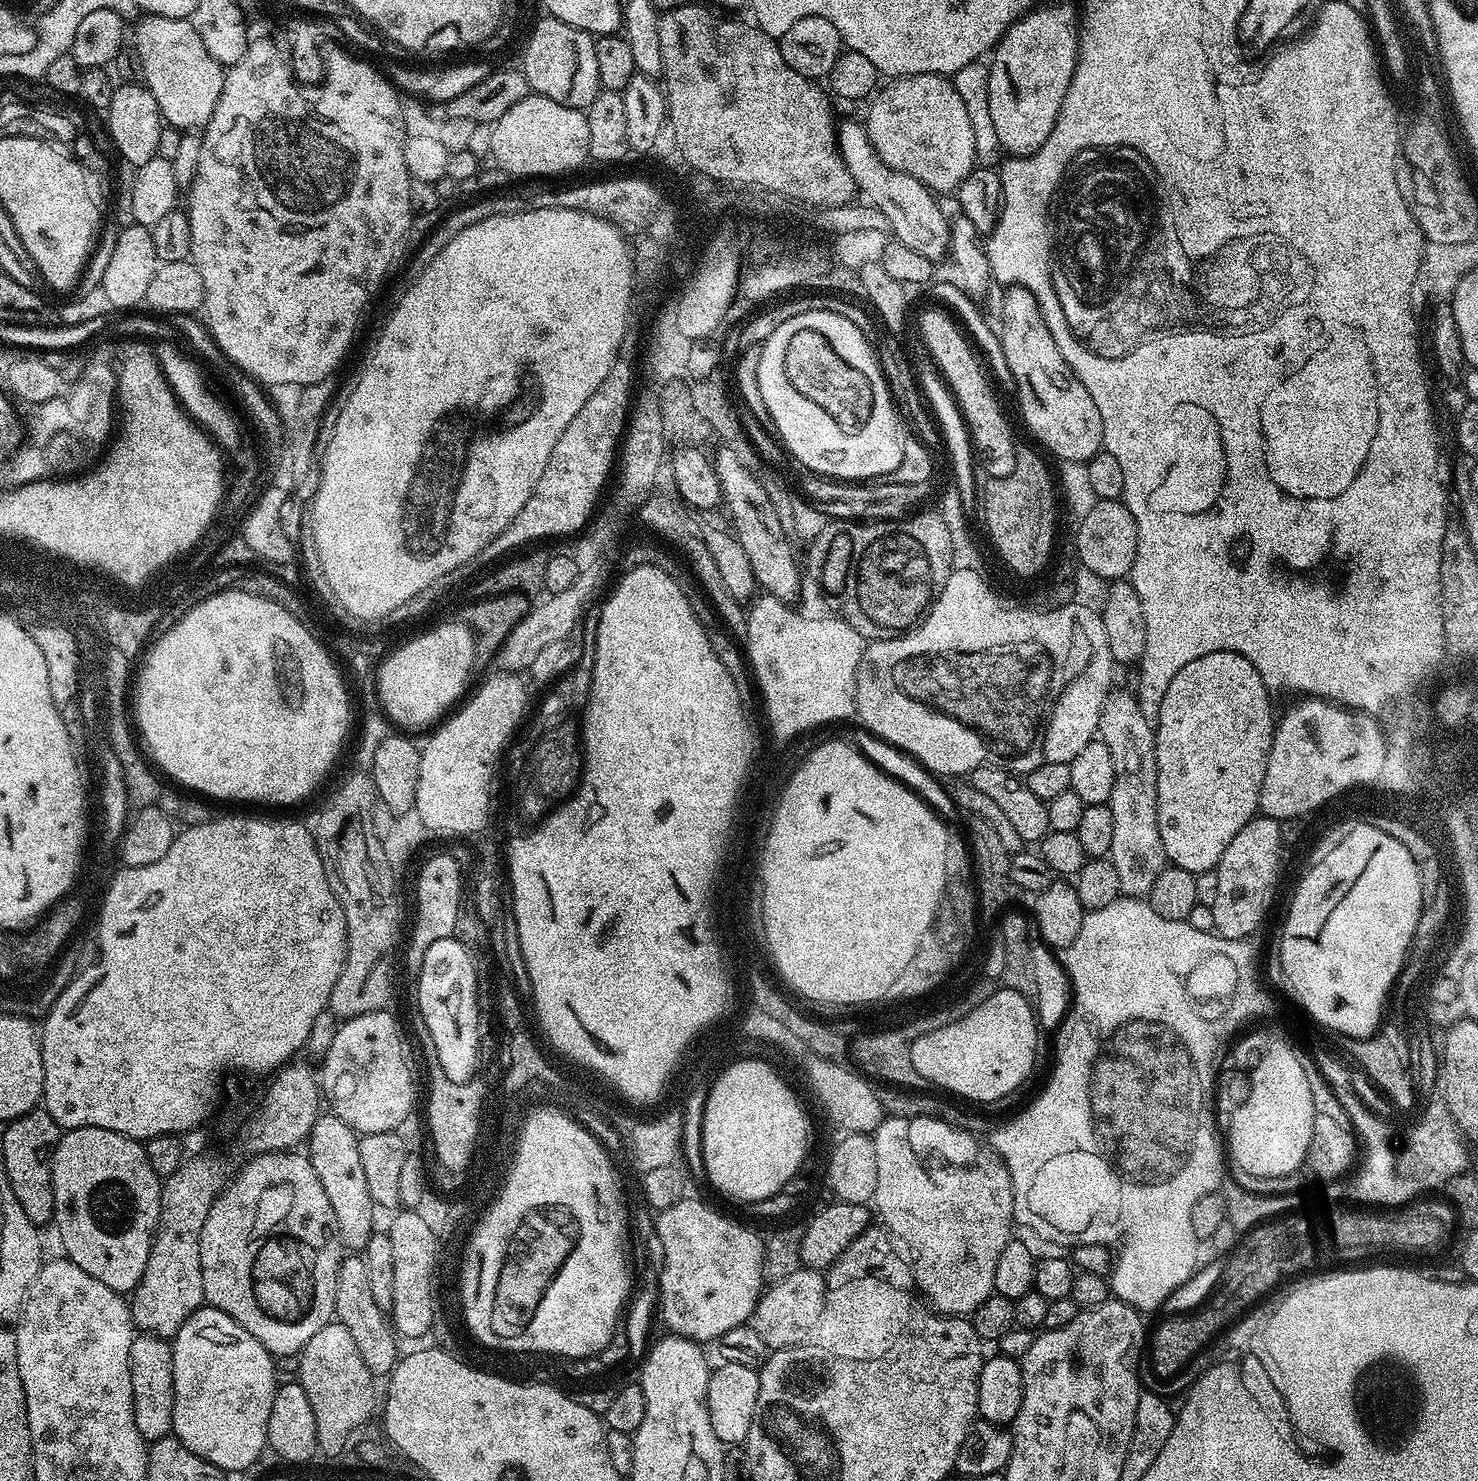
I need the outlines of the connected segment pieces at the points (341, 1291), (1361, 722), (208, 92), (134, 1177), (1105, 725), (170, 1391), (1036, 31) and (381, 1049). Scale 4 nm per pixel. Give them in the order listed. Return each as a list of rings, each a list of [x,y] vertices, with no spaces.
[[[348,1254],[340,1261],[338,1282],[334,1290],[334,1306],[336,1307],[335,1319],[346,1330],[350,1330],[354,1343],[358,1346],[358,1354],[362,1354],[362,1362],[370,1372],[384,1372],[392,1362],[393,1335],[389,1313],[374,1302],[373,1292],[370,1290],[367,1262],[363,1255]]]
[[[1300,698],[1283,717],[1279,717],[1276,732],[1272,735],[1270,758],[1266,762],[1266,778],[1262,778],[1259,810],[1267,810],[1272,816],[1293,816],[1304,812],[1312,804],[1320,804],[1324,796],[1332,796],[1336,788],[1351,786],[1352,780],[1369,780],[1384,760],[1384,748],[1372,725],[1365,716],[1331,700]]]
[[[144,14],[136,22],[134,47],[138,58],[142,58],[142,74],[144,75],[142,83],[150,90],[150,94],[154,94],[154,102],[158,102],[160,119],[167,127],[178,128],[181,133],[195,133],[197,130],[207,128],[222,94],[225,69],[206,50],[206,45],[199,37],[198,30],[195,29],[191,19]]]
[[[67,1129],[52,1155],[52,1185],[56,1207],[54,1228],[60,1231],[63,1255],[82,1266],[90,1278],[98,1278],[102,1286],[110,1286],[110,1290],[121,1294],[135,1292],[150,1258],[156,1228],[160,1225],[162,1178],[154,1174],[154,1166],[150,1166],[150,1158],[146,1158],[144,1144],[114,1130]]]
[[[1113,691],[1102,706],[1096,731],[1099,743],[1110,750],[1110,758],[1116,771],[1107,803],[1110,814],[1114,814],[1114,842],[1110,842],[1110,859],[1114,870],[1118,870],[1121,893],[1144,898],[1151,893],[1158,874],[1162,874],[1166,867],[1156,813],[1158,762],[1154,724],[1144,717],[1140,703],[1131,691]]]
[[[151,1334],[137,1335],[132,1341],[130,1350],[132,1365],[130,1366],[130,1382],[134,1390],[134,1422],[138,1426],[138,1434],[151,1442],[161,1440],[163,1436],[172,1432],[172,1419],[174,1418],[174,1370],[172,1369],[172,1345],[165,1337]]]
[[[1044,2],[1013,22],[992,49],[988,64],[990,118],[1000,147],[1009,157],[1027,158],[1047,145],[1066,90],[1070,90],[1079,49],[1078,8]]]
[[[388,1010],[371,1012],[355,1016],[339,1025],[330,1050],[322,1061],[322,1096],[330,1107],[331,1115],[342,1118],[357,1134],[382,1134],[397,1131],[400,1123],[412,1112],[416,1104],[416,1085],[418,1078],[408,1073],[404,1064],[403,1048],[400,1048],[399,1032],[396,1026],[400,1022]]]

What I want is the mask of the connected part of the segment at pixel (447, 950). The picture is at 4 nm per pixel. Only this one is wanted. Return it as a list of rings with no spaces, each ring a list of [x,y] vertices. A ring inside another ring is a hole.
[[[447,936],[441,941],[434,942],[430,950],[422,958],[418,966],[420,977],[416,980],[416,998],[414,1004],[420,1008],[420,1015],[434,1038],[434,1050],[438,1050],[438,1062],[442,1062],[442,1070],[446,1070],[446,1078],[455,1084],[466,1084],[473,1079],[476,1063],[480,1060],[480,1015],[482,1009],[476,995],[476,978],[472,955],[467,946],[456,940],[454,936]]]

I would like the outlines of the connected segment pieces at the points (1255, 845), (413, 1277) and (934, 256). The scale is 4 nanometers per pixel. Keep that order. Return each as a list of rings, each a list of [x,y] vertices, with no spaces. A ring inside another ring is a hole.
[[[1258,814],[1252,817],[1238,834],[1226,846],[1222,858],[1215,866],[1215,874],[1218,878],[1218,895],[1211,904],[1214,910],[1215,933],[1222,938],[1231,940],[1248,940],[1255,937],[1261,930],[1256,927],[1256,920],[1264,920],[1264,904],[1268,904],[1268,892],[1272,889],[1272,876],[1276,876],[1276,845],[1274,844],[1274,825],[1272,820],[1264,820]]]
[[[400,1210],[386,1227],[394,1256],[393,1304],[390,1316],[396,1319],[401,1332],[415,1335],[422,1332],[431,1321],[431,1300],[428,1300],[429,1279],[432,1267],[434,1230],[422,1222],[416,1210]]]
[[[842,120],[837,125],[837,144],[843,156],[843,161],[846,162],[846,166],[850,170],[851,178],[856,184],[856,198],[859,205],[879,210],[885,218],[885,223],[891,226],[893,237],[900,241],[902,245],[915,249],[916,252],[923,254],[933,262],[940,261],[939,259],[943,255],[945,257],[949,246],[949,226],[942,217],[939,201],[932,190],[918,182],[916,178],[908,174],[902,174],[900,171],[894,171],[892,167],[886,166],[880,156],[877,155],[872,144],[868,142],[868,130],[861,121],[858,123],[854,120]]]

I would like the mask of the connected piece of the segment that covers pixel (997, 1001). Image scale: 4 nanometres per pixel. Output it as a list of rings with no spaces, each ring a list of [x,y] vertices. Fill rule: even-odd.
[[[997,988],[990,998],[950,1026],[914,1039],[909,1058],[924,1082],[988,1104],[1010,1095],[1031,1074],[1036,1060],[1036,1032],[1038,1021],[1029,997],[1014,989]]]

